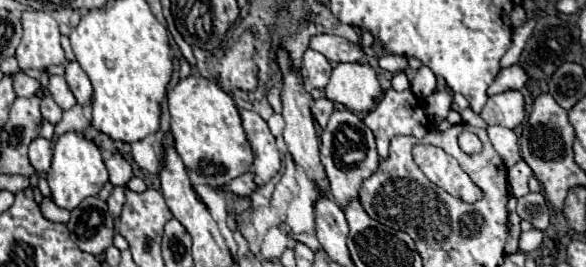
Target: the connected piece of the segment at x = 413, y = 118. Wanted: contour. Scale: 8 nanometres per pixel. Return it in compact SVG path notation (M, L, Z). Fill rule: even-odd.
M389 89L379 105L363 117L363 123L373 131L377 141L377 151L381 159L389 155L389 141L397 135L425 137L431 129L431 121L425 115L425 105L409 89L393 91Z

